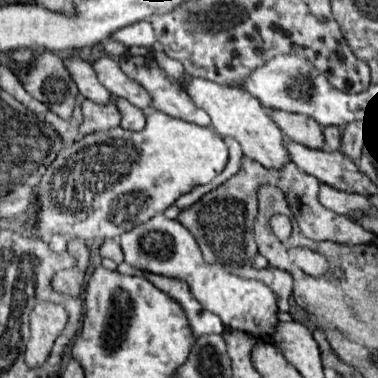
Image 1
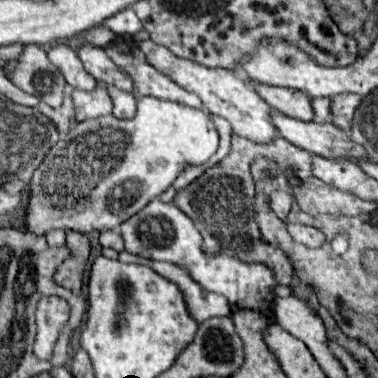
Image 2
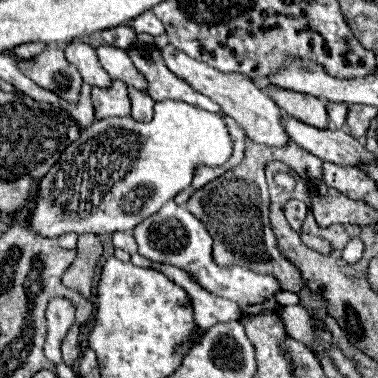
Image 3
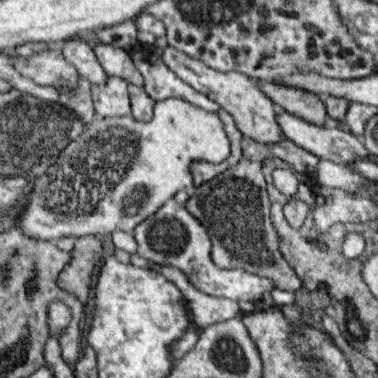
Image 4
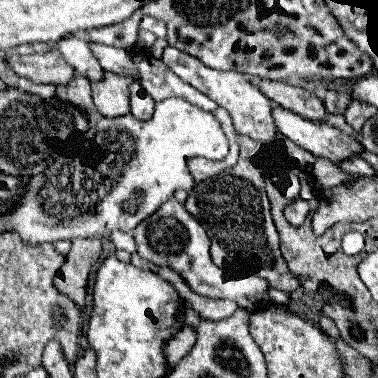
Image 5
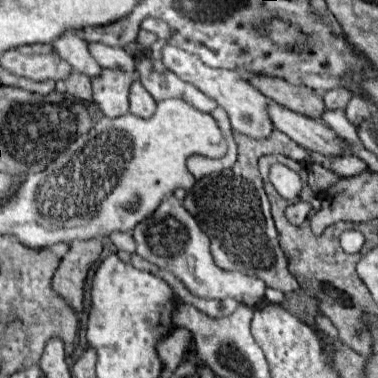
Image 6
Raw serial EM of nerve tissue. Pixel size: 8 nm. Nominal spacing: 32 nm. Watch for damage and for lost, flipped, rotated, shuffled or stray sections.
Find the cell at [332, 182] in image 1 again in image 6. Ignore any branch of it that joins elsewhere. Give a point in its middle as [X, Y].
[314, 135]

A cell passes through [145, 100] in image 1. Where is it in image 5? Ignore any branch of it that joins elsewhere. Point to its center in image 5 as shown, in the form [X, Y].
[112, 60]

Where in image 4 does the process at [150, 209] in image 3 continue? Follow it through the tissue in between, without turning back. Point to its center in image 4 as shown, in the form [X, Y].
[121, 171]

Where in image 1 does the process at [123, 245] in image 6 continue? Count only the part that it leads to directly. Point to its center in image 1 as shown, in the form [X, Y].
[111, 249]

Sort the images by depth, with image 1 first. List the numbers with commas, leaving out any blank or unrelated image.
1, 2, 3, 4, 5, 6

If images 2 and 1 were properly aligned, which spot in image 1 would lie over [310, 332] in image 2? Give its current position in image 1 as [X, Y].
[303, 357]

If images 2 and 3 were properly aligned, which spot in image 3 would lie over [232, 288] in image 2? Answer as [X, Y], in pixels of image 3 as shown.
[243, 295]

